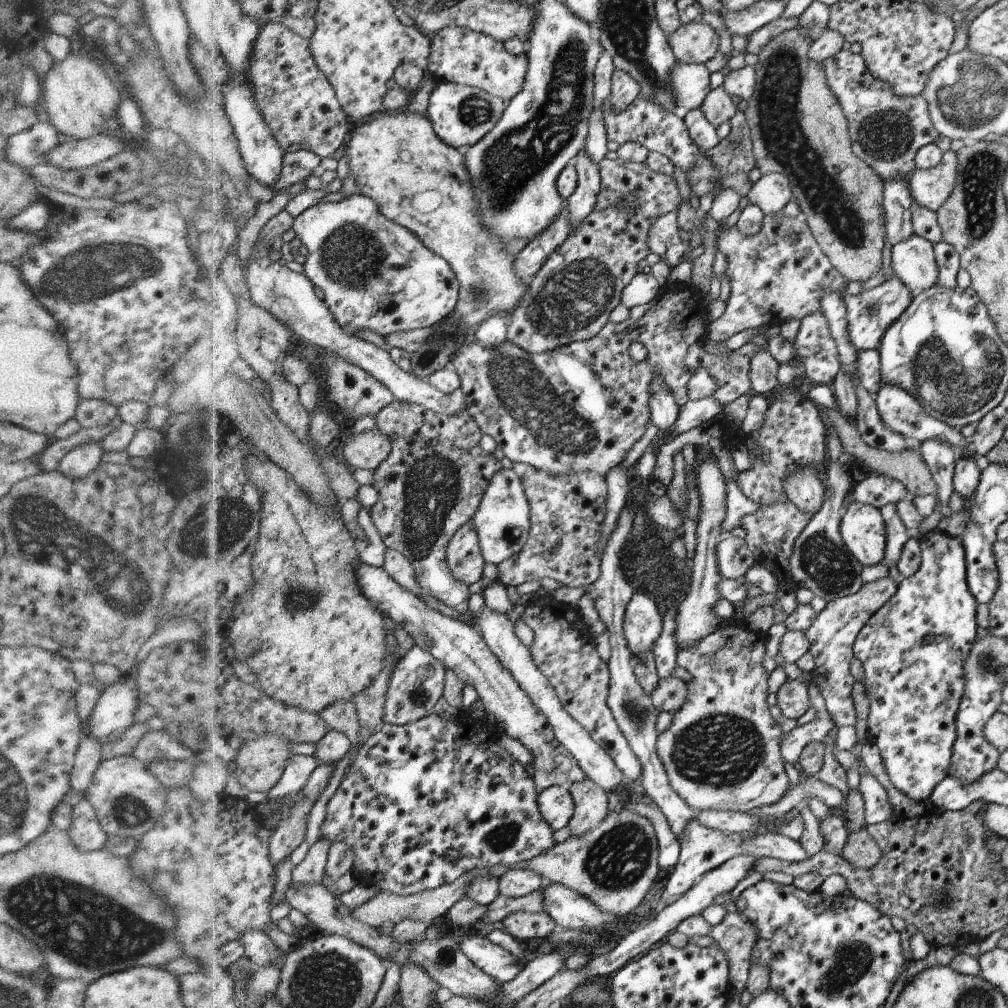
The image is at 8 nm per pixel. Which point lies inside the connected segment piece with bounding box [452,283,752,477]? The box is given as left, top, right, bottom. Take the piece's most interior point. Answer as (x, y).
(581, 407)

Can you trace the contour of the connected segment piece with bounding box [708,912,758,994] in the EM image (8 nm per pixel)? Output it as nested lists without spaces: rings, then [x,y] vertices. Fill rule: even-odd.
[[[727,913],[726,918],[712,926],[708,936],[722,948],[724,956],[732,961],[732,988],[742,994],[747,985],[751,967],[752,948],[758,940],[756,926],[742,914]]]

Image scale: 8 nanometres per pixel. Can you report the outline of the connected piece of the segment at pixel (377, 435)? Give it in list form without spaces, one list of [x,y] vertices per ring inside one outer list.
[[[380,427],[370,432],[356,434],[345,447],[343,455],[353,469],[377,470],[390,458],[393,451],[390,436],[382,434]]]

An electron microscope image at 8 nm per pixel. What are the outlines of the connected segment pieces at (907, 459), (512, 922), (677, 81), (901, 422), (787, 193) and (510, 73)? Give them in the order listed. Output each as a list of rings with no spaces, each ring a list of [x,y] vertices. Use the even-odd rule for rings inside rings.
[[[826,409],[826,415],[828,416],[828,426],[838,432],[840,436],[840,442],[842,442],[843,450],[846,453],[850,453],[858,458],[859,462],[862,462],[862,466],[866,468],[867,472],[878,473],[879,475],[886,475],[890,478],[899,480],[906,486],[908,490],[909,498],[914,498],[920,495],[938,494],[938,486],[932,478],[932,474],[928,465],[924,462],[919,451],[908,448],[904,452],[888,452],[888,450],[880,450],[869,447],[864,441],[860,433],[857,431],[855,425],[850,424],[845,416],[842,416],[840,412],[832,409]]]
[[[518,911],[510,914],[500,923],[500,927],[524,944],[528,940],[548,938],[556,925],[556,921],[544,911],[536,913]]]
[[[678,61],[674,64],[668,81],[674,94],[676,115],[682,119],[687,112],[702,107],[712,89],[710,78],[711,73],[705,63],[682,64]]]
[[[883,384],[877,394],[874,396],[876,399],[876,406],[878,407],[878,412],[880,413],[880,418],[882,422],[892,432],[896,434],[902,434],[904,438],[914,438],[918,442],[924,442],[924,440],[942,440],[942,442],[950,442],[952,448],[956,450],[956,453],[959,456],[966,456],[966,458],[974,458],[978,461],[980,469],[983,470],[986,466],[989,465],[989,460],[986,457],[979,457],[978,453],[970,445],[968,438],[964,437],[962,433],[956,432],[954,428],[936,420],[933,416],[930,416],[924,407],[921,405],[921,402],[913,397],[911,394],[908,394],[906,390],[902,390],[900,386],[894,386],[894,384]]]
[[[780,173],[762,175],[760,180],[751,186],[746,198],[748,205],[756,205],[765,215],[776,214],[793,198],[790,181]]]
[[[450,26],[434,36],[432,50],[429,74],[438,82],[478,87],[502,100],[512,100],[522,90],[528,68],[526,52],[512,58],[504,50],[504,44],[492,36],[466,27]]]

